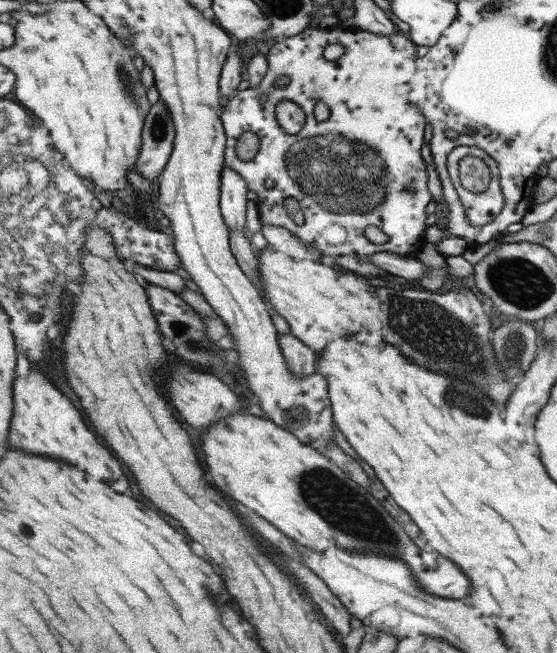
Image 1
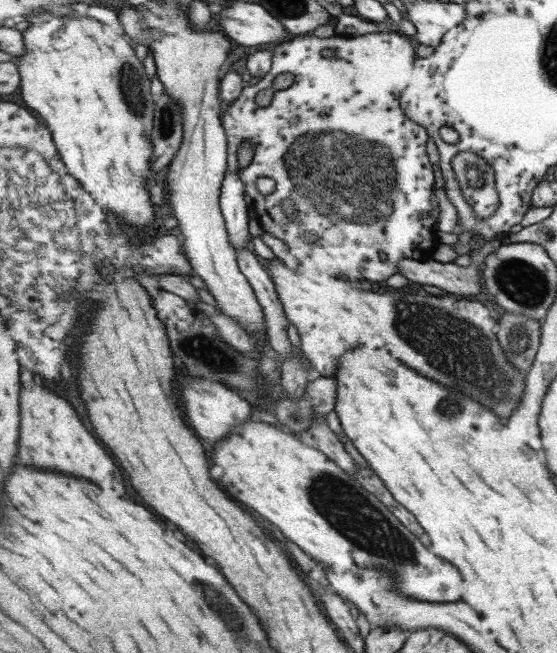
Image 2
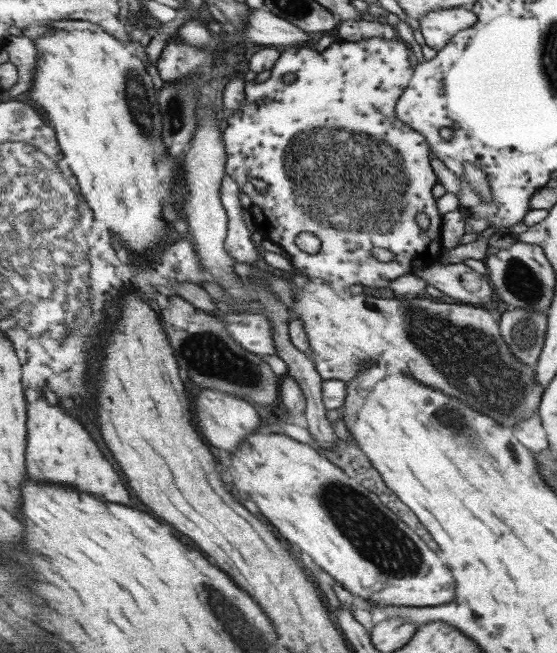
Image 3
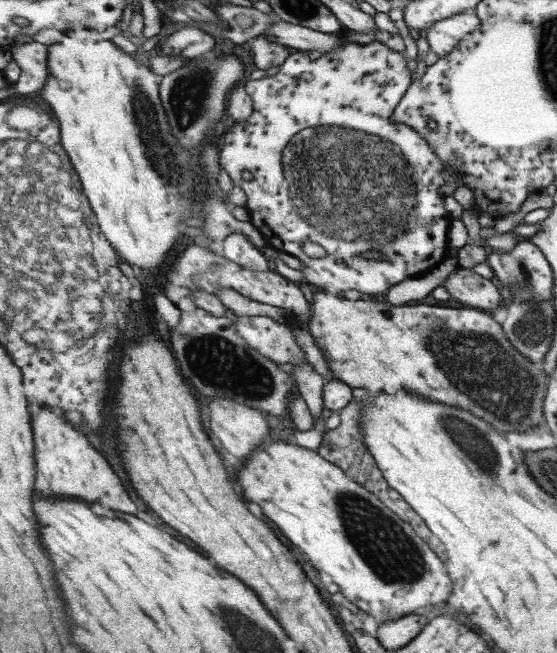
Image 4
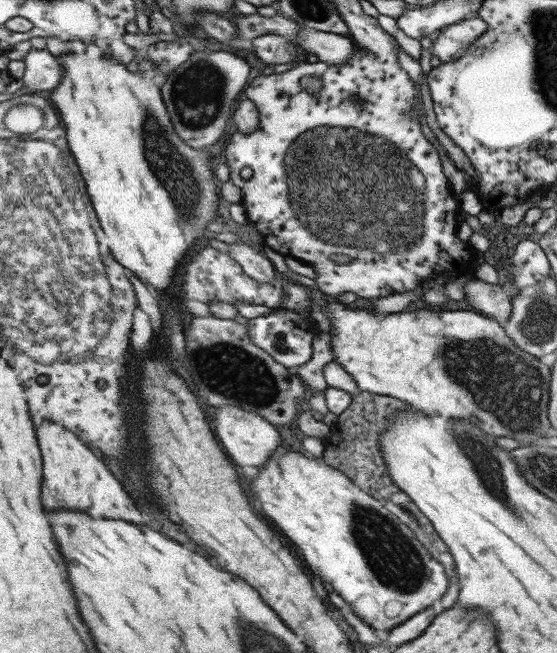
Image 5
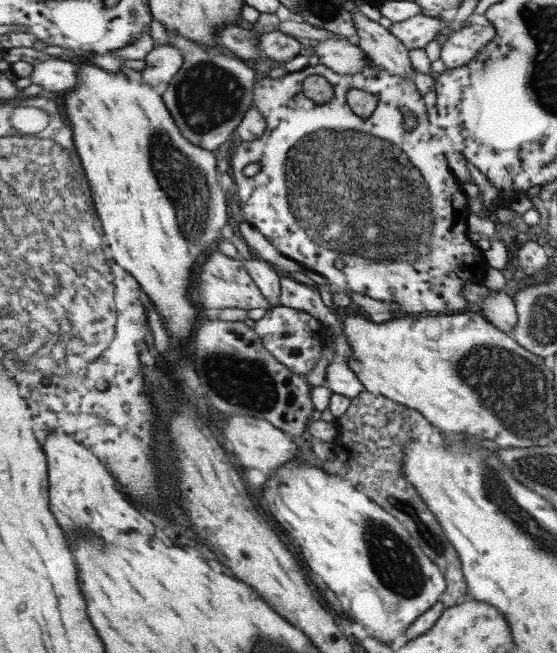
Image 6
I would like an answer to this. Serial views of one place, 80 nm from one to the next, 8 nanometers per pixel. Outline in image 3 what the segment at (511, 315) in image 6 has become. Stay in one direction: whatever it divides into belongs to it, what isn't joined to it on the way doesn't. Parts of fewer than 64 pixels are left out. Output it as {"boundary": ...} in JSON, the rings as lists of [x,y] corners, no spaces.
{"boundary":[[[443,262],[433,263],[428,267],[417,267],[414,275],[422,278],[426,284],[439,289],[443,294],[465,304],[487,304],[487,302],[491,302],[491,298],[495,294],[489,275],[477,272],[467,263],[449,263],[448,265],[444,265]]]}

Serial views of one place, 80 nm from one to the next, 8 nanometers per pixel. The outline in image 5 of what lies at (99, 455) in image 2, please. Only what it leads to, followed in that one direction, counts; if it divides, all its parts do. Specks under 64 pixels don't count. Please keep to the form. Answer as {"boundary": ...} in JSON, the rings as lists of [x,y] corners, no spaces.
{"boundary":[[[44,420],[36,430],[40,449],[44,457],[43,502],[49,510],[83,510],[93,512],[93,518],[129,520],[133,524],[145,524],[131,496],[125,492],[117,476],[103,464],[103,460],[87,448],[77,433],[65,428],[57,421]]]}

